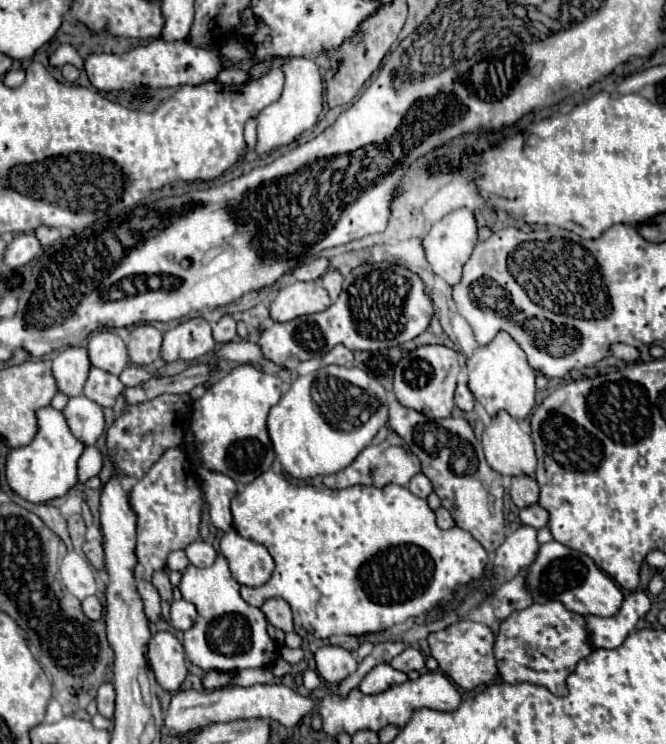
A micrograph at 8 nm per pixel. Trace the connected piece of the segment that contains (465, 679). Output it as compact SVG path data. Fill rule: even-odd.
M458 621L442 631L430 633L428 643L430 643L432 657L438 661L442 673L452 677L454 683L460 685L462 689L470 691L482 683L492 683L496 679L498 669L496 669L496 659L492 653L494 635L492 635L490 627L486 627L484 623Z

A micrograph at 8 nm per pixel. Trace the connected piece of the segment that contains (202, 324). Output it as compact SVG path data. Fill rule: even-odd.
M194 317L190 321L180 323L178 327L166 331L162 343L162 359L166 363L172 361L192 361L214 349L212 329L202 317Z

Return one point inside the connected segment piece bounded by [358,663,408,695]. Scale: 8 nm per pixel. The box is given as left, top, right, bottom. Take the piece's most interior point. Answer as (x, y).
(383, 676)

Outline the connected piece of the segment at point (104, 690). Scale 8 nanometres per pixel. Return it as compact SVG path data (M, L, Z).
M106 681L106 683L102 683L102 685L98 687L96 701L98 701L98 711L100 711L104 717L112 719L112 715L114 715L114 687L112 687L110 681Z

